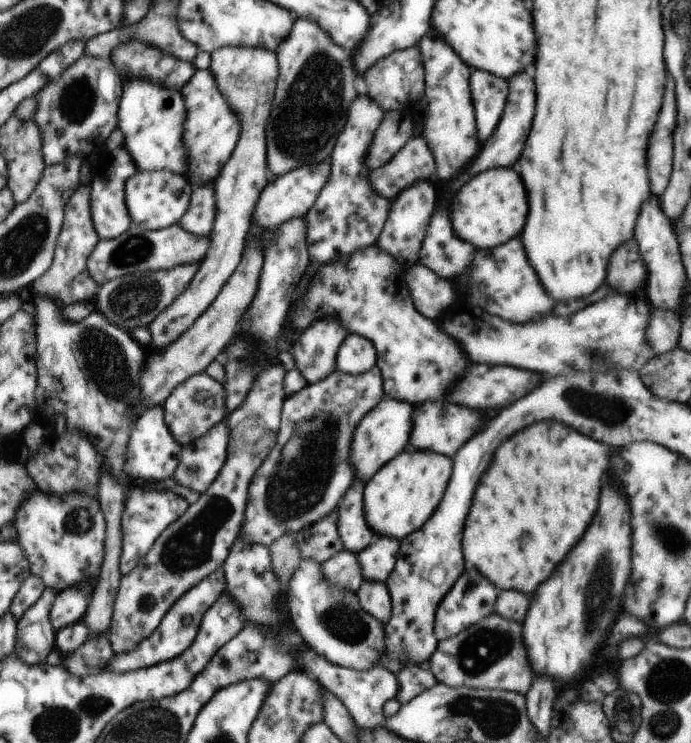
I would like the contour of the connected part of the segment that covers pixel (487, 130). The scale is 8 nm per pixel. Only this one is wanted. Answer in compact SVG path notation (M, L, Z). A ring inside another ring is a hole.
M474 70L470 76L470 94L476 110L478 136L480 140L488 140L498 126L506 106L506 80L496 80L496 76L486 70Z

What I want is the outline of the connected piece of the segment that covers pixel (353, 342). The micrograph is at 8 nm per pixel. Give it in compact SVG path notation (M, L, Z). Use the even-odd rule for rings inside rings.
M350 334L342 342L342 348L339 348L334 362L337 364L336 370L343 373L357 375L358 372L366 372L376 364L374 344L368 338Z

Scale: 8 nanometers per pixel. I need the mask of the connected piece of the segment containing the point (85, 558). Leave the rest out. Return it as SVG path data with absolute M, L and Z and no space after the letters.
M35 490L27 494L22 504L24 508L21 506L15 515L17 541L32 565L31 574L40 577L46 588L56 593L83 581L88 583L96 579L98 584L104 566L105 532L108 530L99 502L88 495L76 496L76 493L63 496L58 498Z

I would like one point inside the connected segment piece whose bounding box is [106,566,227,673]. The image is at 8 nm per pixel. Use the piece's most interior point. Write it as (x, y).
(178, 629)

